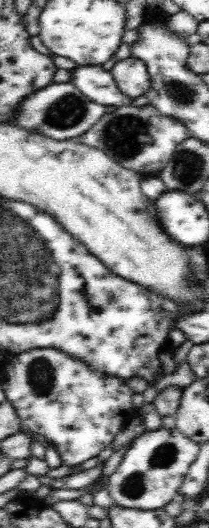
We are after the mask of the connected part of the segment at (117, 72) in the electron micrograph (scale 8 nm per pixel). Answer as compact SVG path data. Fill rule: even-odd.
M135 58L118 60L110 72L117 88L131 101L152 91L147 68Z

